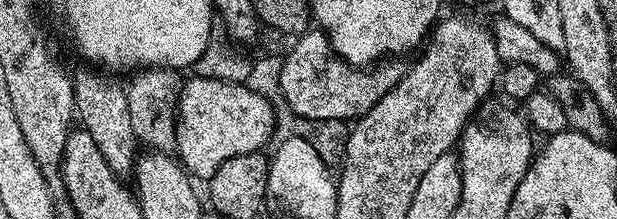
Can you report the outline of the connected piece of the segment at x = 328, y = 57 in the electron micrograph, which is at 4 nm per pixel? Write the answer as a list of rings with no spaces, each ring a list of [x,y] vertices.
[[[307,30],[293,41],[290,53],[285,54],[280,70],[277,91],[282,91],[284,104],[300,119],[340,119],[357,121],[384,94],[398,87],[404,75],[404,68],[394,58],[379,62],[369,70],[346,63],[334,55],[330,39],[321,30]]]

